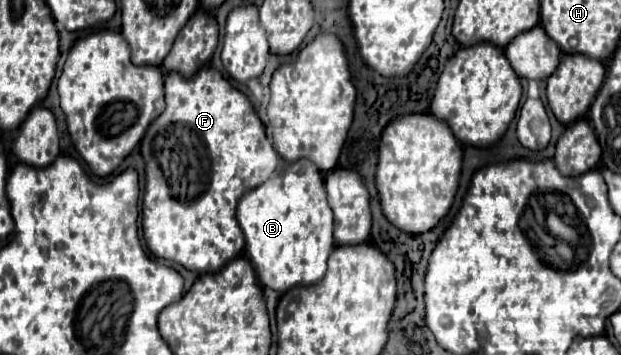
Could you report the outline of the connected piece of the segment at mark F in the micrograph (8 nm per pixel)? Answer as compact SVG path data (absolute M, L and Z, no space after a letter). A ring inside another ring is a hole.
M200 67L192 79L166 75L164 91L166 109L150 123L140 141L140 153L146 163L146 189L142 199L144 239L156 257L176 261L198 273L214 273L242 253L244 233L236 223L238 199L274 175L278 155L270 139L266 139L264 123L254 111L250 99L234 89L220 71Z

